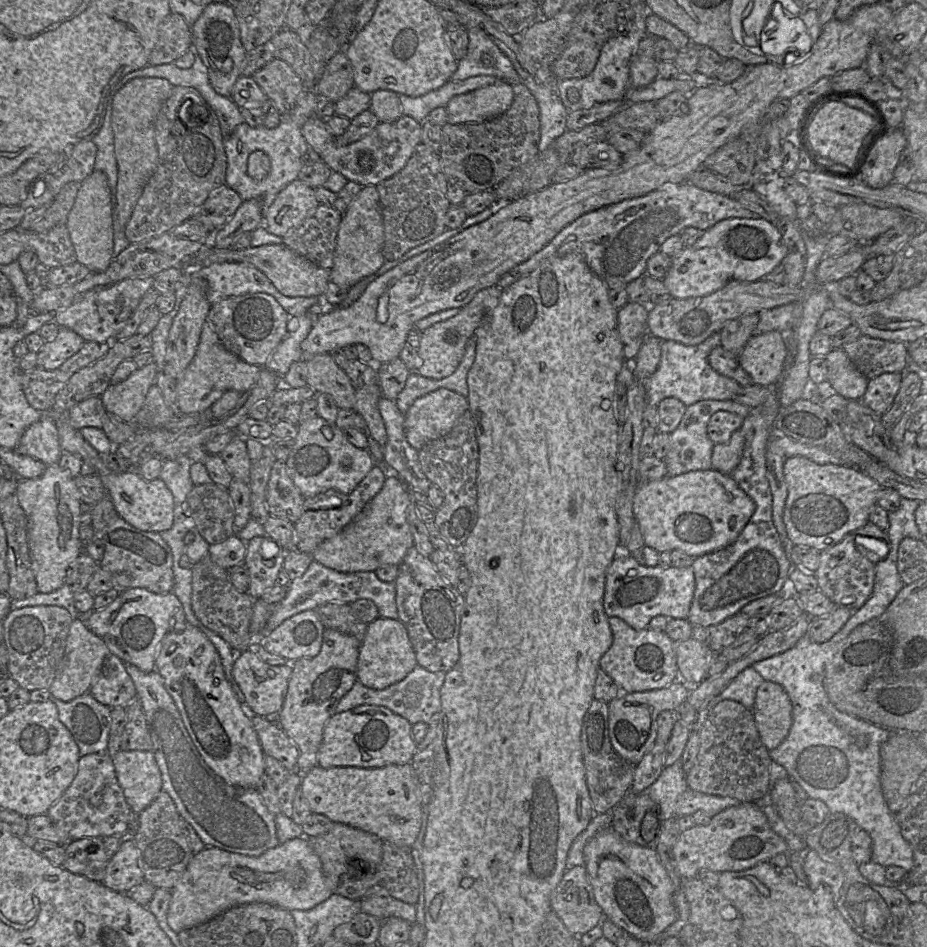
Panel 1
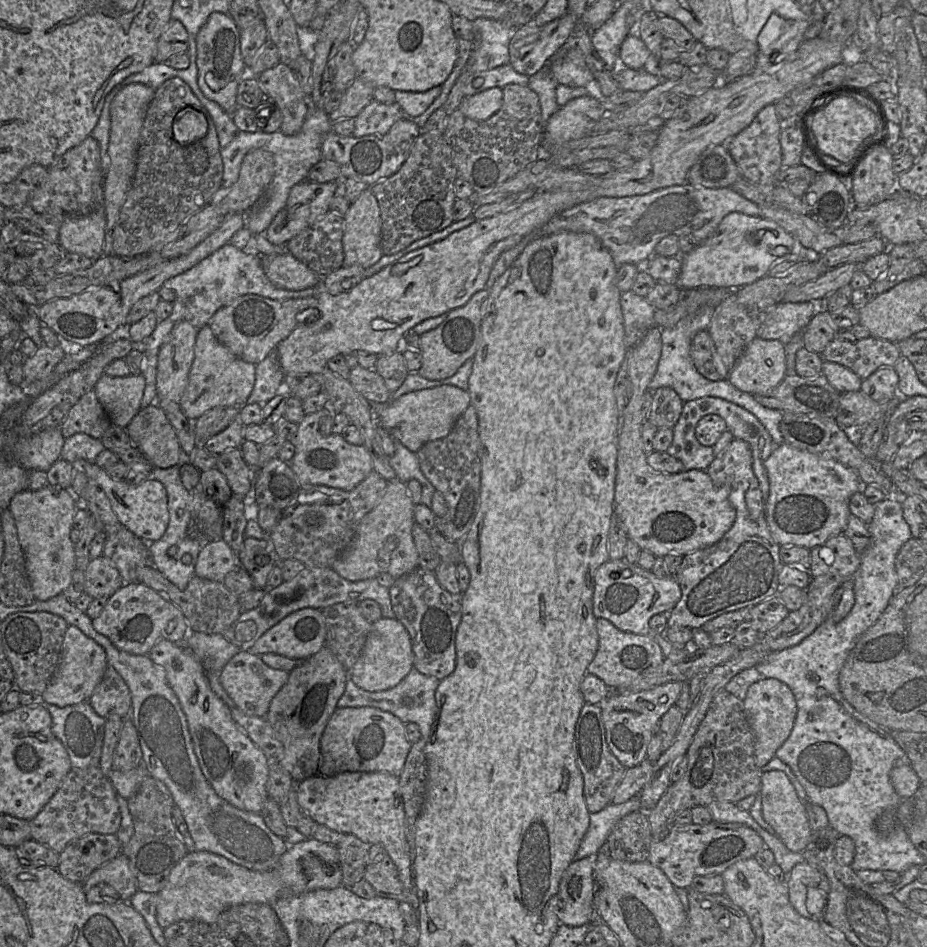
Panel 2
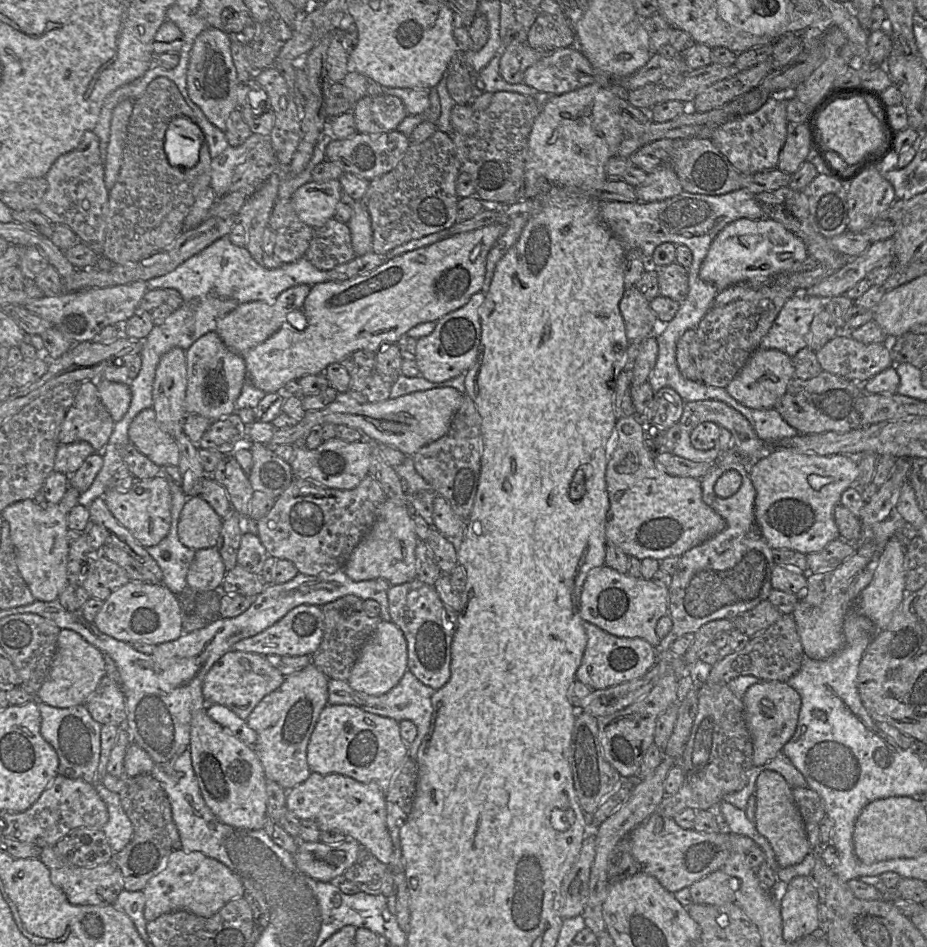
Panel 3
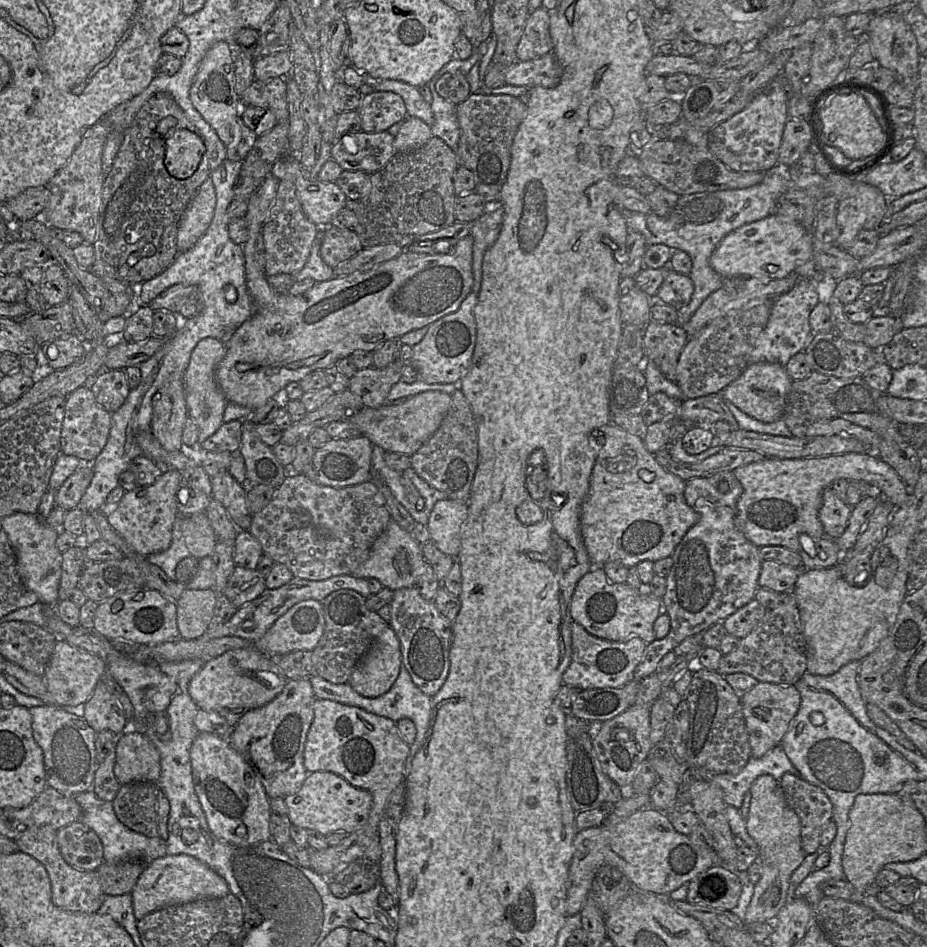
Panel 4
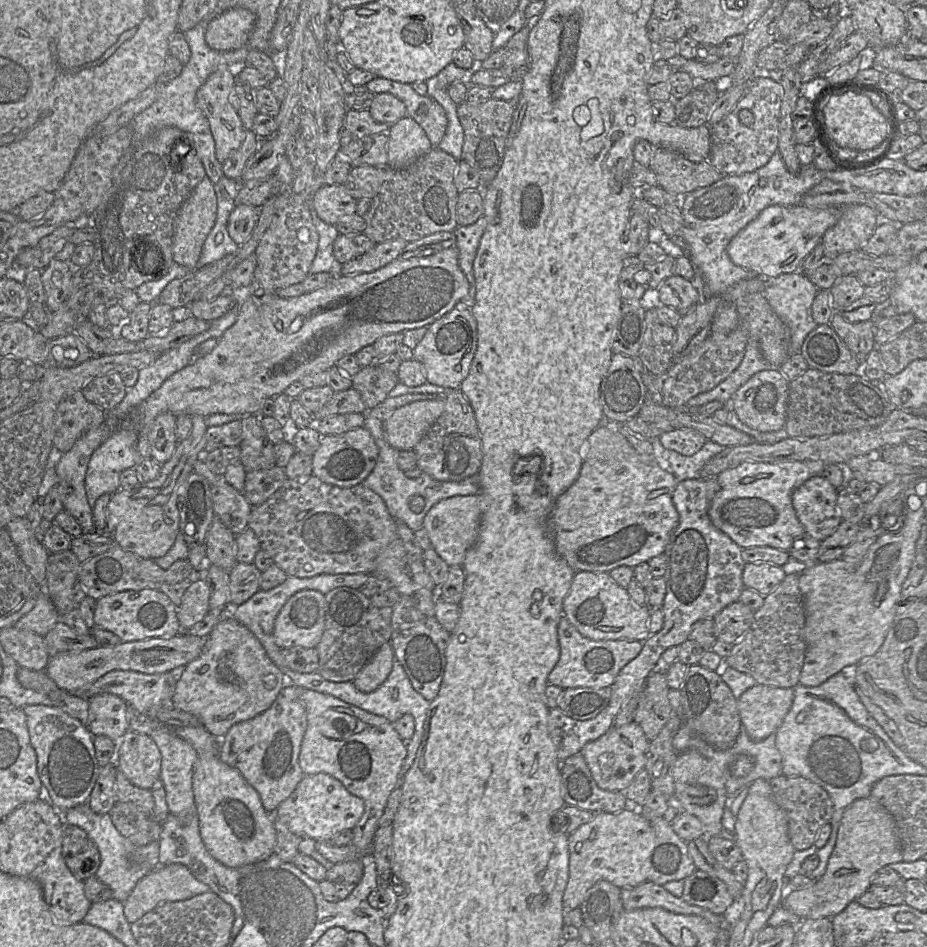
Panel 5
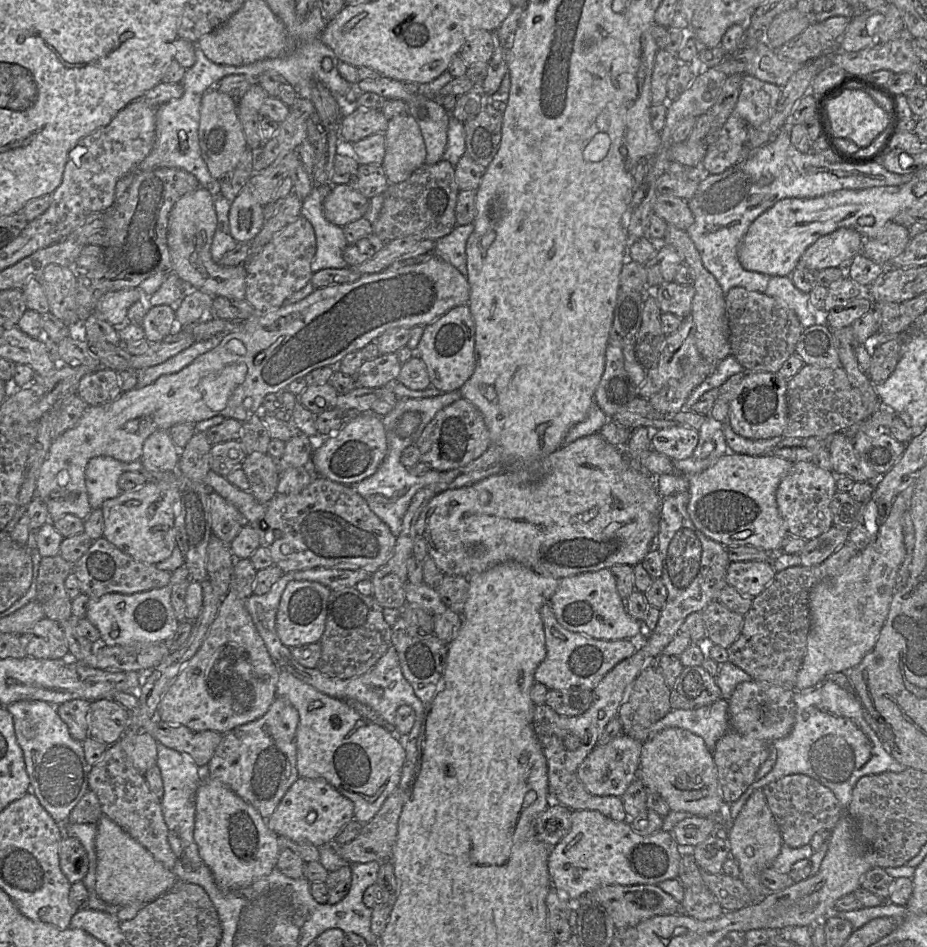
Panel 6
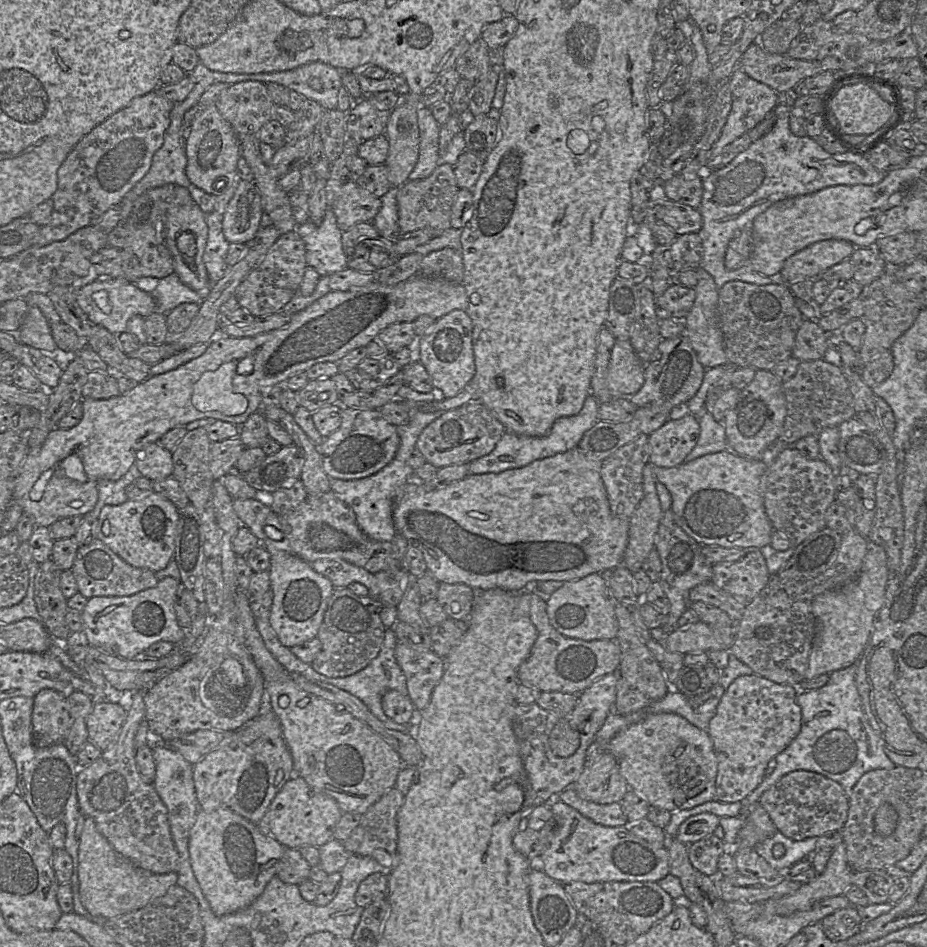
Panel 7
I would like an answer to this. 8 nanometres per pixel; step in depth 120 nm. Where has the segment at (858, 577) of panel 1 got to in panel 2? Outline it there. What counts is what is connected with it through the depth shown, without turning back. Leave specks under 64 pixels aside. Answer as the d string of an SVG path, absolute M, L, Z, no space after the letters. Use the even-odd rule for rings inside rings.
M844 534L829 539L824 545L810 550L812 578L825 574L839 574L851 579L860 566L860 552Z

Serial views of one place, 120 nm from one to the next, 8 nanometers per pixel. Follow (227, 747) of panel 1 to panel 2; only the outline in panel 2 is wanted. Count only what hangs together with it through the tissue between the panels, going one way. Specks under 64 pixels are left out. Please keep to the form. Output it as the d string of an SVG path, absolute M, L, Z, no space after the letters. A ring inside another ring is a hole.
M166 639L157 641L147 655L155 664L164 669L166 680L179 700L187 720L195 755L206 780L217 795L228 803L244 811L261 813L269 797L267 781L271 760L233 720L229 707L213 692L204 664L190 649Z

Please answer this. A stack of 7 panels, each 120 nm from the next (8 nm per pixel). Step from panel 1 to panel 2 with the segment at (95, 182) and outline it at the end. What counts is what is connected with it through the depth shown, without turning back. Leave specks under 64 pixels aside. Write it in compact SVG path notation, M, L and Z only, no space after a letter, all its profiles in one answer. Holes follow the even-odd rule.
M98 207L88 215L66 215L59 233L59 244L66 253L77 253L94 261L104 256L106 213Z

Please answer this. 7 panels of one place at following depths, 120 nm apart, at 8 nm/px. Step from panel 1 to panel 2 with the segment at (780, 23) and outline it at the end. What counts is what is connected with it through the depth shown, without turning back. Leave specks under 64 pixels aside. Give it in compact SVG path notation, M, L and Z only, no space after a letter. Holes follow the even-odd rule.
M772 13L758 35L756 65L751 73L766 73L775 70L776 60L792 54L805 40L809 20L786 20Z

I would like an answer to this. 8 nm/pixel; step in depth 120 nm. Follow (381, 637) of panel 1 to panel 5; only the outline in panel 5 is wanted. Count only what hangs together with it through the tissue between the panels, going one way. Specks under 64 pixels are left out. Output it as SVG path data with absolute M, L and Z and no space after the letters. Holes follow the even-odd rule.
M391 642L383 644L352 681L361 692L376 690L389 676L395 659Z

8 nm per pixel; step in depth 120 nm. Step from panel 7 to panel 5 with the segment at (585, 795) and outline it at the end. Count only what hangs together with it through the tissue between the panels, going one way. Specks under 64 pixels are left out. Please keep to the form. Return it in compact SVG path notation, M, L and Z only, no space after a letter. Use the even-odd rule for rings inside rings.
M634 721L612 727L596 740L584 745L582 754L597 786L607 791L624 792L635 776L644 769L649 740L643 729Z

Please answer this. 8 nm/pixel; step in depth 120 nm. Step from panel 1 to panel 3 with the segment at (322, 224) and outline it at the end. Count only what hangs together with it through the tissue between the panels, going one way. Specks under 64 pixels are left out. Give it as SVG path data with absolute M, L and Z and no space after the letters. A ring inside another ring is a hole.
M331 218L321 227L313 229L304 257L317 269L329 272L356 257L347 224Z

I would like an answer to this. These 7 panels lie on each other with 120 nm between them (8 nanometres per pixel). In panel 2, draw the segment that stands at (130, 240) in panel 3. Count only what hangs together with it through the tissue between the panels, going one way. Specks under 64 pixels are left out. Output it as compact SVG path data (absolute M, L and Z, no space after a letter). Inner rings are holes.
M178 77L167 79L155 90L146 111L139 138L134 178L113 232L114 255L132 258L158 249L158 245L163 244L192 215L210 204L213 195L222 187L223 170L217 130L208 110L186 82ZM185 107L194 108L206 116L208 131L203 138L181 145L173 137L173 122L177 113Z

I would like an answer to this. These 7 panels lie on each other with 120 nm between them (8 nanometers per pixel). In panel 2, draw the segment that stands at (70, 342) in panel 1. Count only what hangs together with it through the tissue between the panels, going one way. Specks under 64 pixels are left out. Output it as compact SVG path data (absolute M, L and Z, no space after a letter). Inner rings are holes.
M43 345L37 348L33 356L27 357L23 363L25 383L32 383L50 375L57 364L64 358L62 347L48 347Z

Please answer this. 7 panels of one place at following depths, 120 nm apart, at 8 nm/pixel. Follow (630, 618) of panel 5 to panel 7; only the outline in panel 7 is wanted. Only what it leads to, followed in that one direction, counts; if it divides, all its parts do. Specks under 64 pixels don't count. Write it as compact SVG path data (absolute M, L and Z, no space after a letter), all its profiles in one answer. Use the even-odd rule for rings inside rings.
M599 573L564 582L546 600L547 615L550 624L562 635L568 638L592 640L615 640L618 624L615 616L611 591Z

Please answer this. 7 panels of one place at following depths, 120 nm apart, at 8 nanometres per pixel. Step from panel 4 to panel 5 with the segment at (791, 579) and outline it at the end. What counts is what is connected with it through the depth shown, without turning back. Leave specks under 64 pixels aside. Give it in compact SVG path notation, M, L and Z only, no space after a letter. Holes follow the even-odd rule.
M746 563L743 569L743 583L745 588L766 596L784 580L786 575L781 566L772 563Z

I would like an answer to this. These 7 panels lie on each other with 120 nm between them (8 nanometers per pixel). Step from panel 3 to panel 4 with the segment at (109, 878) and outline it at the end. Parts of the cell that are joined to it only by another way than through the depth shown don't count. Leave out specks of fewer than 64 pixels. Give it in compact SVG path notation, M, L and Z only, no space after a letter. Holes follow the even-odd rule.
M50 825L32 826L14 839L18 850L39 861L46 869L51 883L52 903L63 910L96 913L105 899L96 871L79 871L62 857L57 843L57 830Z

